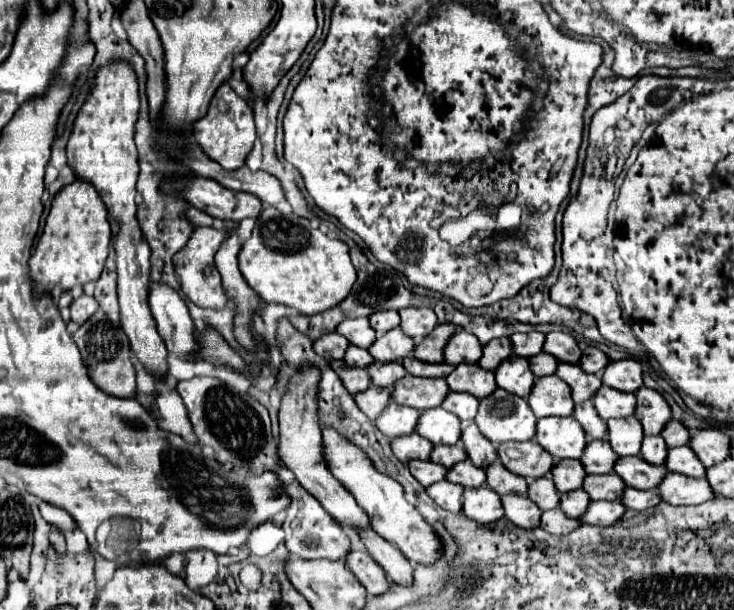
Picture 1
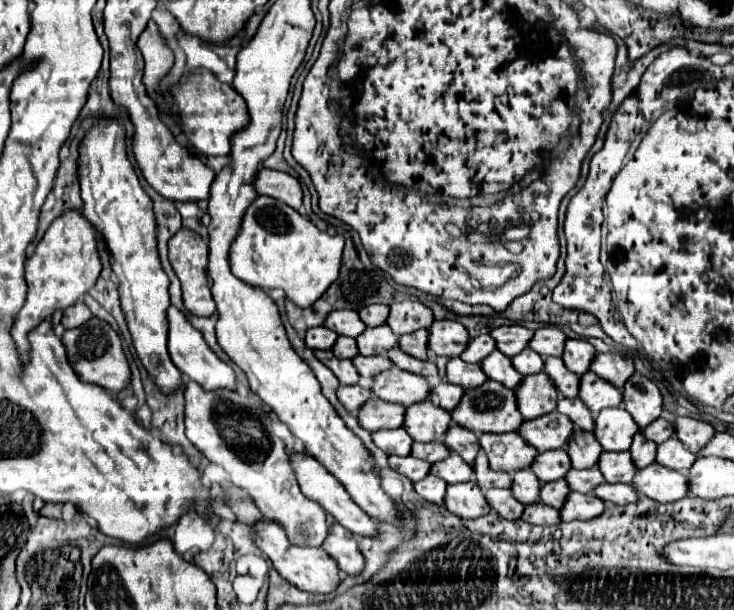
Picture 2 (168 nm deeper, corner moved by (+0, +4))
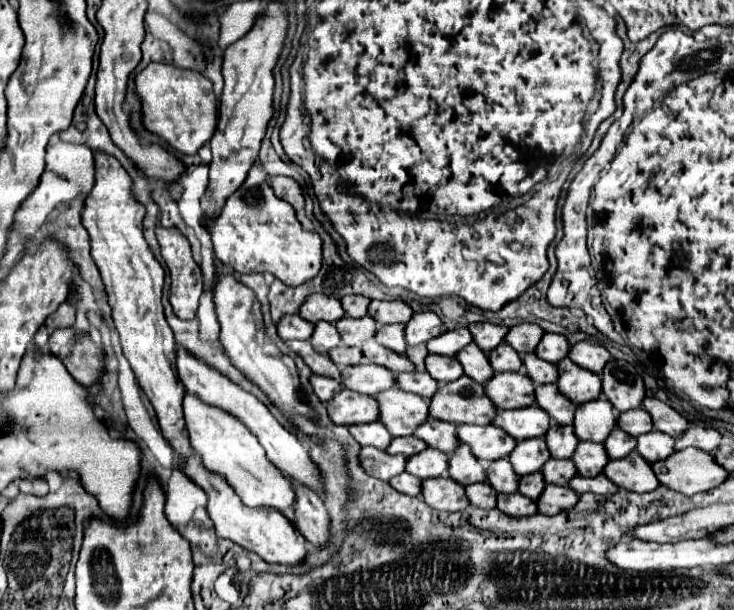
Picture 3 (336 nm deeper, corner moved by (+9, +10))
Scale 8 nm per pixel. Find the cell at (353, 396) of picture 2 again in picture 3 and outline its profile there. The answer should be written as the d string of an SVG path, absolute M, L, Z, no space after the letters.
M317 374L311 376L311 384L313 384L313 390L315 390L315 394L319 396L321 402L333 400L333 396L343 390L339 380L333 380L333 378L327 378L327 376L317 376Z

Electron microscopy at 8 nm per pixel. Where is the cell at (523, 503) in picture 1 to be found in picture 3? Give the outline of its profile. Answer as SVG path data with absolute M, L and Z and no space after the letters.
M487 482L467 486L467 496L471 504L479 508L497 508L497 492L493 492L493 488L489 488Z

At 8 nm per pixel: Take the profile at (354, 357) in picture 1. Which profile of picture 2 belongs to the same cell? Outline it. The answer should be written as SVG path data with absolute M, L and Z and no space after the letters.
M338 336L338 340L332 346L332 352L336 358L354 358L358 354L356 340L350 336Z

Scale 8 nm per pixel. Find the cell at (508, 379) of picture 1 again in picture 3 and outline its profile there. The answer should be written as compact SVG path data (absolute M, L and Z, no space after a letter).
M477 344L465 346L455 358L461 362L465 374L481 384L487 384L495 374L493 366L487 360L487 354L481 352L481 348L477 348Z

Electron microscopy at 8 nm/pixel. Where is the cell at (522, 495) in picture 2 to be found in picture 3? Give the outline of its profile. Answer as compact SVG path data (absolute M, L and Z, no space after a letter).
M509 458L489 462L489 464L485 464L485 470L487 470L489 484L497 492L505 492L505 494L519 492L519 488L517 488L519 476L517 476L517 472L513 472L513 466L509 464Z

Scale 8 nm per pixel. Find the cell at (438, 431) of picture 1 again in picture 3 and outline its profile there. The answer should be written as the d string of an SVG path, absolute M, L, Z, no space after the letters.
M389 388L375 396L381 408L381 422L391 436L411 436L419 424L429 418L429 404L417 394L409 394L401 388Z

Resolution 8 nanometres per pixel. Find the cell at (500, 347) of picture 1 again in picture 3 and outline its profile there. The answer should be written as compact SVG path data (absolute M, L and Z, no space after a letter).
M461 326L461 328L445 332L439 338L433 338L431 342L427 342L427 348L431 354L435 352L441 356L457 356L457 352L471 342L473 342L473 334L465 326Z

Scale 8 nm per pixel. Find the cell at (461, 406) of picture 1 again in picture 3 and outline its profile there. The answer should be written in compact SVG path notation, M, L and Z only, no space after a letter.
M413 372L413 374L397 374L397 386L407 390L407 392L413 392L413 394L419 394L421 398L425 398L427 402L433 398L433 394L437 392L437 382L427 374L427 372Z

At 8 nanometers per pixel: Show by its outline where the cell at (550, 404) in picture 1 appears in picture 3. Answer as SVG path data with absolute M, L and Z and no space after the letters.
M501 372L485 384L487 396L495 402L499 410L515 410L535 404L533 388L535 384L529 380L529 376L521 372Z

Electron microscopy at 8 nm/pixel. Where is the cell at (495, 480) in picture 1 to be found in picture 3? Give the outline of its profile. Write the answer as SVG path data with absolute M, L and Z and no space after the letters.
M461 444L453 456L449 458L449 474L461 486L469 486L475 482L485 482L485 468L483 464L469 452L467 444Z

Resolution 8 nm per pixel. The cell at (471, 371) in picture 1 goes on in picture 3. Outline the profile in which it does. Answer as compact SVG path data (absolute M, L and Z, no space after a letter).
M429 354L425 360L425 366L427 366L427 372L441 384L453 382L463 376L463 370L461 370L461 364L457 364L457 358Z

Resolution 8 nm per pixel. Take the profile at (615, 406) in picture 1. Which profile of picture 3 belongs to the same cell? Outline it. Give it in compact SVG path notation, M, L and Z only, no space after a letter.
M569 358L559 364L559 392L565 394L575 404L585 404L589 400L597 400L601 396L601 376L595 372L585 372L585 368L577 368Z

